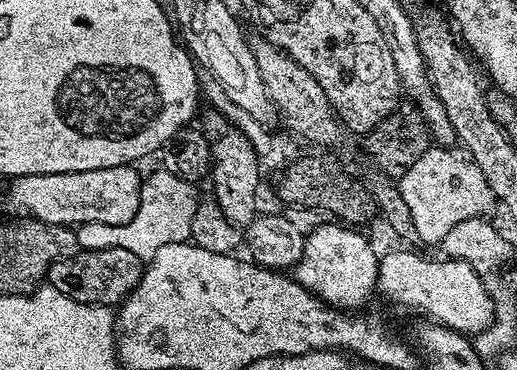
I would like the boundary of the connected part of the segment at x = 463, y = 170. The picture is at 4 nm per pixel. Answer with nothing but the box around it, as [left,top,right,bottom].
[397,146,495,246]

